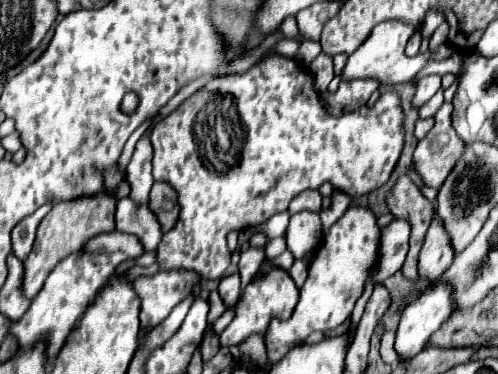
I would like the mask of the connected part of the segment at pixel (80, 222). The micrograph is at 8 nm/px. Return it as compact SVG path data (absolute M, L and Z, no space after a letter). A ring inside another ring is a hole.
M98 192L98 194L78 196L72 202L54 204L54 208L40 222L34 248L32 248L30 256L26 258L26 262L24 262L24 296L26 298L32 300L38 294L44 280L48 278L48 274L52 272L52 268L60 260L64 260L66 256L70 256L74 252L80 252L82 246L90 238L116 228L116 224L114 224L116 202L118 202L118 198L116 198L114 192Z

